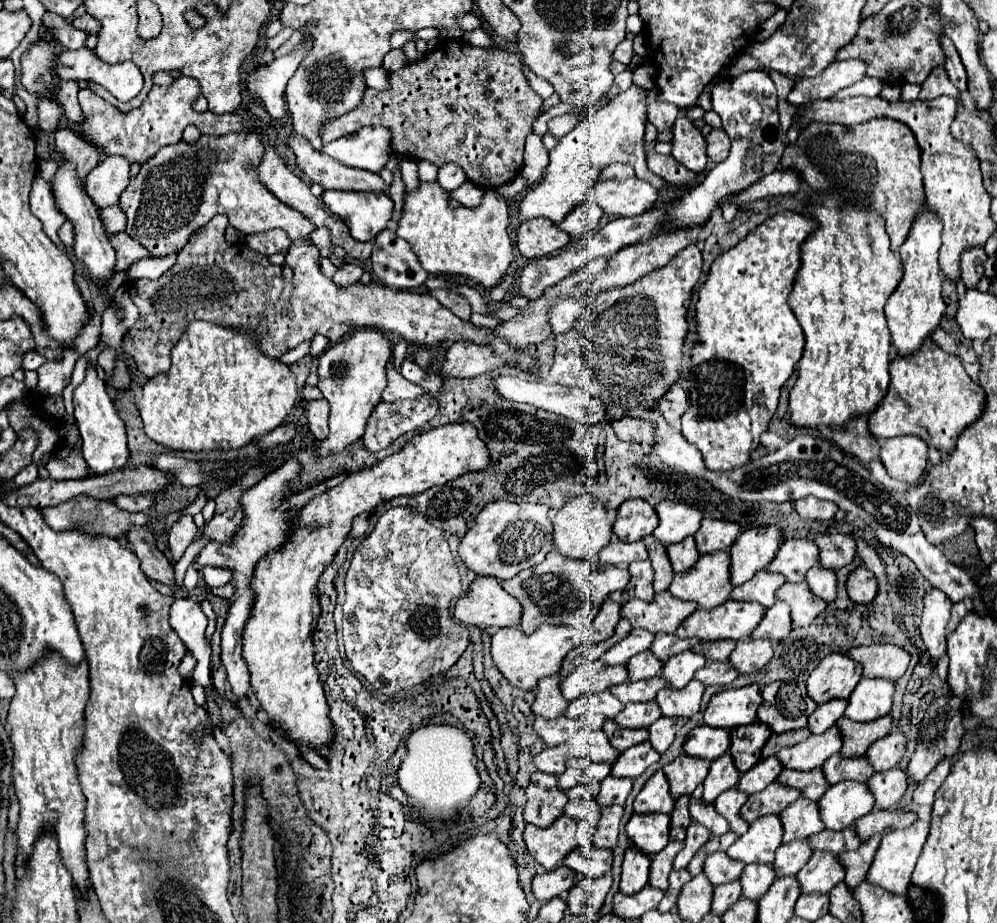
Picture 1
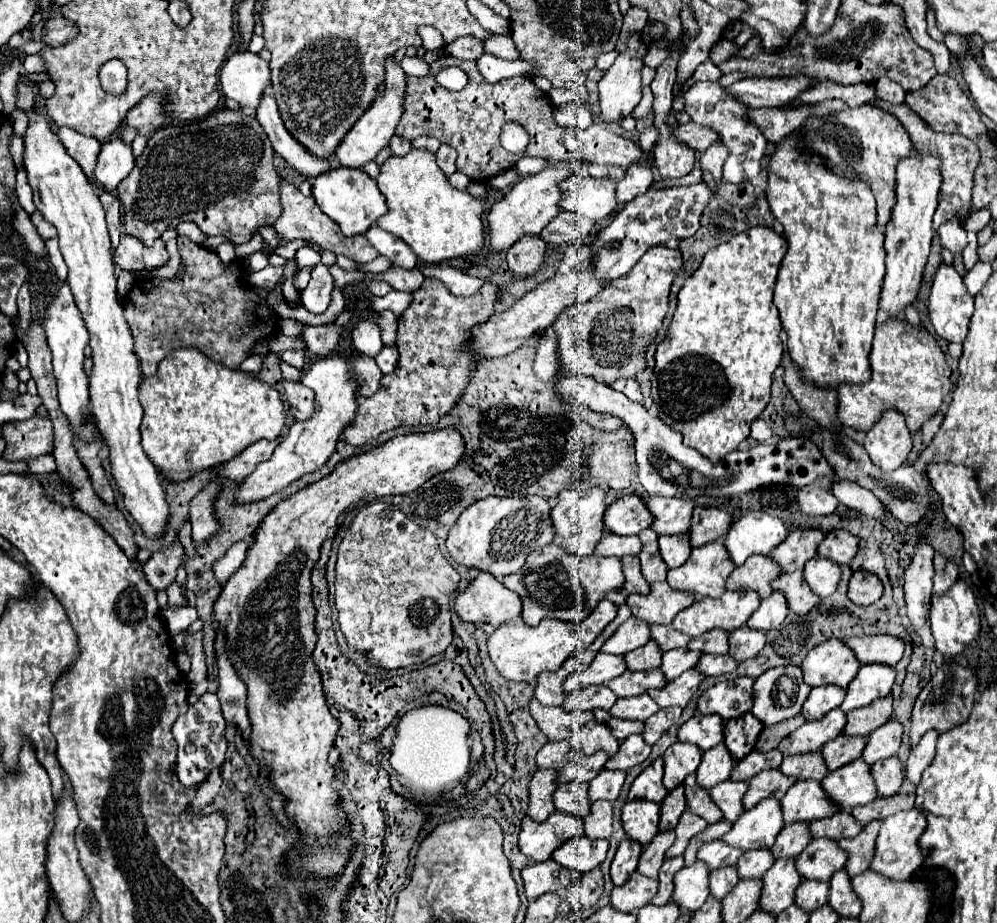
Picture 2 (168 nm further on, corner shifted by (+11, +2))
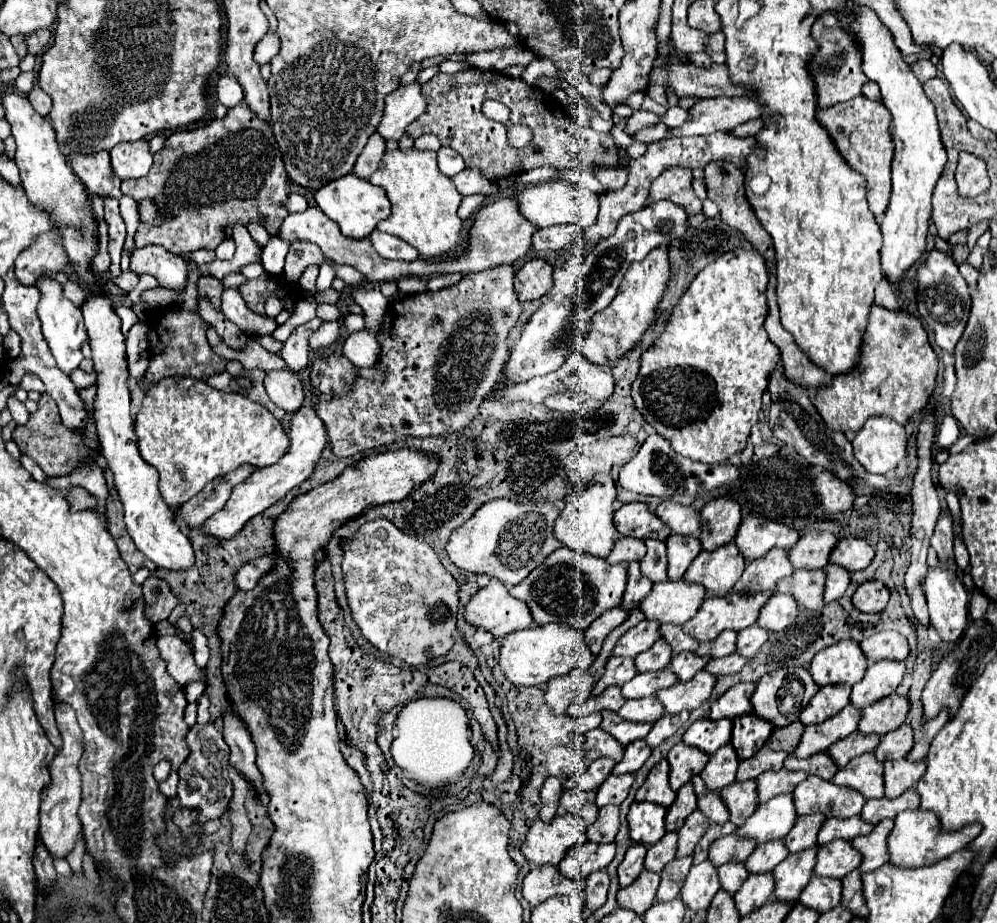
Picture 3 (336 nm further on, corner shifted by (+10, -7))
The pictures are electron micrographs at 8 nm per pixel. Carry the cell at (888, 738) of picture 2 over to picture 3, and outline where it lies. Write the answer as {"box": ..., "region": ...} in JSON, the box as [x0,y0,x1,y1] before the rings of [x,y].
{"box":[874,724,914,762],"region":[[[902,724],[898,730],[880,738],[880,744],[874,750],[874,756],[878,762],[898,760],[912,750],[912,744],[914,744],[914,732],[908,724]]]}

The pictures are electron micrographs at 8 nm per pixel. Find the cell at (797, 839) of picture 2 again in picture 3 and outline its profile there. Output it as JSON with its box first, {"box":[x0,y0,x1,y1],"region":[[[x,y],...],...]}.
{"box":[784,814,824,854],"region":[[[808,814],[808,816],[800,816],[794,824],[794,828],[786,834],[784,838],[784,844],[788,848],[790,854],[796,854],[796,852],[802,852],[806,848],[814,848],[818,842],[816,842],[816,834],[822,826],[824,818],[822,814]]]}

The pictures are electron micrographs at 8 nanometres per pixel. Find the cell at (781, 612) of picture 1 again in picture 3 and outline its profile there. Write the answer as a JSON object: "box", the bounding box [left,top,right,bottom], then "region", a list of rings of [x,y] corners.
{"box":[758,592,798,632],"region":[[[774,592],[772,598],[760,610],[758,626],[770,632],[780,632],[786,626],[790,626],[796,620],[796,616],[798,616],[798,604],[794,602],[794,598]]]}

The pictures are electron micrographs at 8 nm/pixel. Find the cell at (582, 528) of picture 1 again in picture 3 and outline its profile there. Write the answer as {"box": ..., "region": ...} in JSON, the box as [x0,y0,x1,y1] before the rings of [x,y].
{"box":[554,484,616,558],"region":[[[594,484],[584,490],[574,490],[566,498],[566,508],[560,512],[560,516],[554,522],[554,536],[568,548],[580,550],[586,554],[594,554],[598,558],[606,558],[612,550],[616,528],[612,524],[614,516],[614,500],[616,500],[616,486],[610,484]]]}

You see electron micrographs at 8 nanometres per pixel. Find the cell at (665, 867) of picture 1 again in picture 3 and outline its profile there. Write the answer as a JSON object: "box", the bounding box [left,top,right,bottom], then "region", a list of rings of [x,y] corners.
{"box":[644,832,678,874],"region":[[[666,832],[660,842],[656,842],[654,846],[648,848],[644,868],[650,870],[650,872],[660,874],[662,868],[664,868],[670,860],[674,860],[674,854],[676,854],[676,840],[678,840],[678,834],[676,834],[676,832]]]}

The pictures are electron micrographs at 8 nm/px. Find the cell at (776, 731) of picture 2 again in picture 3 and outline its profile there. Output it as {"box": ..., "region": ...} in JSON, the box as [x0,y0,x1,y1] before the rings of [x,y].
{"box":[766,720,804,752],"region":[[[798,720],[798,722],[792,722],[790,726],[784,726],[784,728],[776,728],[770,736],[770,740],[766,742],[766,748],[770,750],[784,750],[784,752],[792,752],[798,742],[800,742],[800,736],[804,732],[804,724]]]}

